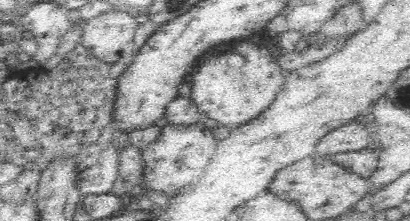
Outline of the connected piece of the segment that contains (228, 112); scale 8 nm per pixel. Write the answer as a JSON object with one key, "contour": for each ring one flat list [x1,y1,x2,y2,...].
{"contour":[[237,40,229,50,201,58,190,73,193,78,185,86,185,92,210,124,215,124,213,120,229,126,249,122,255,118,255,114,261,114,283,88,283,76,279,76,281,72,277,72,275,62,265,62,265,48,251,40]]}

